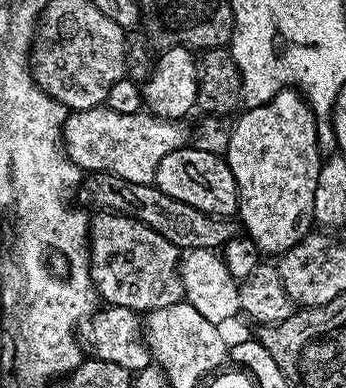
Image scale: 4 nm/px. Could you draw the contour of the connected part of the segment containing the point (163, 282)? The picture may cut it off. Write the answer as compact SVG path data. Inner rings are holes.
M112 212L94 213L93 223L88 223L89 235L89 271L93 287L100 301L110 306L122 306L138 312L148 312L155 308L167 308L167 304L182 301L181 272L179 269L179 251L171 240L163 240L147 224L134 218Z

